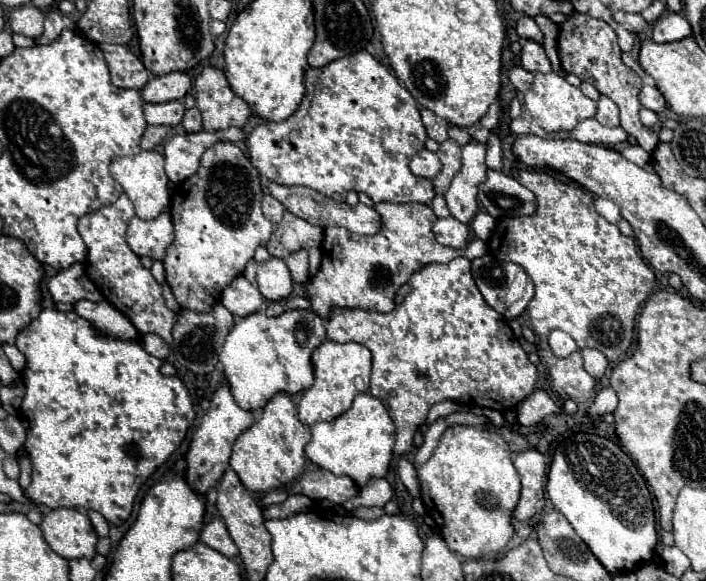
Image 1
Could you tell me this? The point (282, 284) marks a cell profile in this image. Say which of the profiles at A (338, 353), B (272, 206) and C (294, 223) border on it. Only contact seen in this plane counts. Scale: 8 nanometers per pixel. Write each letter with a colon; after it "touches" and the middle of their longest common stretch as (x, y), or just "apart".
A: apart
B: apart
C: touches (277, 257)

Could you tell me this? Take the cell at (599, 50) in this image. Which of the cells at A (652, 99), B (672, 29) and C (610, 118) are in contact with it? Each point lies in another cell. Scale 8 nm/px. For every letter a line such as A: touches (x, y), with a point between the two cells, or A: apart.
A: touches (638, 96)
B: apart
C: touches (616, 105)

